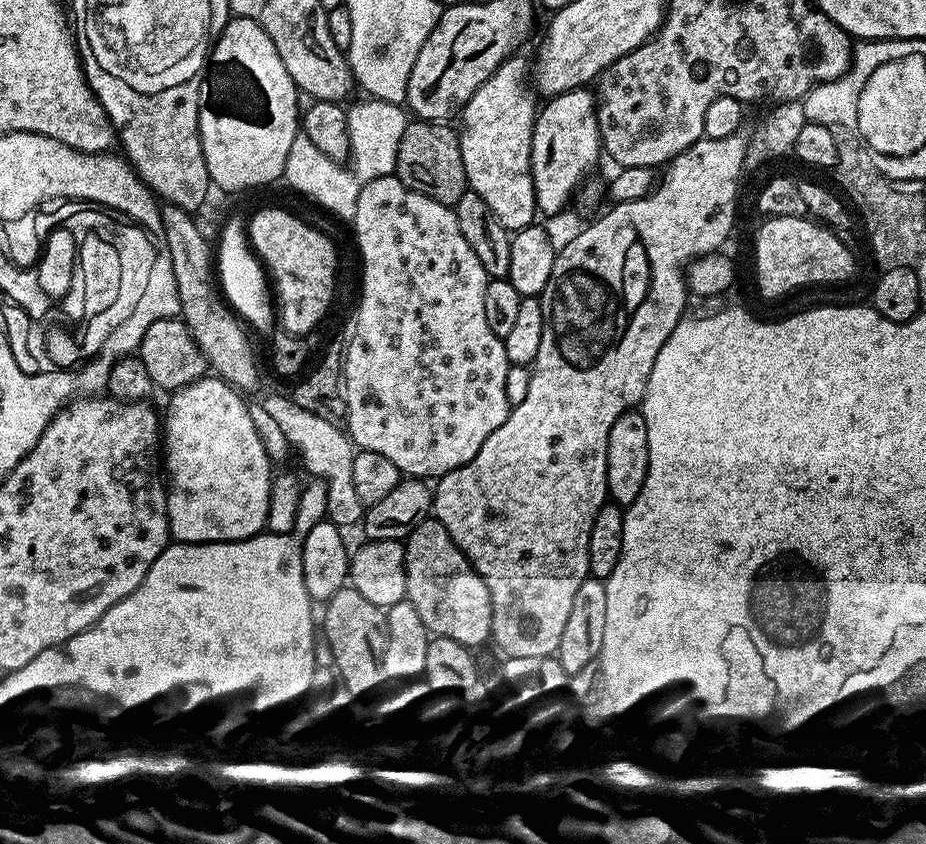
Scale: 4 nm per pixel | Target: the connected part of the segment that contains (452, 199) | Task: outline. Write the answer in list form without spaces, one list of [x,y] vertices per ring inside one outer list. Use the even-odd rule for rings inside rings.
[[[419,118],[408,123],[396,141],[394,174],[410,190],[418,190],[418,194],[426,194],[434,198],[434,202],[455,206],[462,194],[469,191],[469,186],[466,170],[462,166],[462,150],[457,129],[448,127],[452,126]]]

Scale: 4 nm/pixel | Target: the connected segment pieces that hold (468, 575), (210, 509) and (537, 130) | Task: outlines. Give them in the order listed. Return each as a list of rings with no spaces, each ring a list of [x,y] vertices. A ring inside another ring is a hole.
[[[434,518],[423,520],[404,544],[406,599],[418,610],[432,636],[454,638],[469,650],[489,643],[492,634],[492,603],[486,582],[472,568],[464,551],[450,538],[446,526]]]
[[[203,376],[169,395],[162,420],[162,458],[166,469],[169,535],[177,543],[237,542],[265,529],[274,479],[273,463],[254,427],[251,407],[241,396],[217,376]]]
[[[587,87],[575,88],[551,97],[536,113],[532,135],[530,166],[534,178],[536,210],[541,217],[556,216],[585,183],[584,175],[602,156],[600,127],[596,117],[596,98]]]

